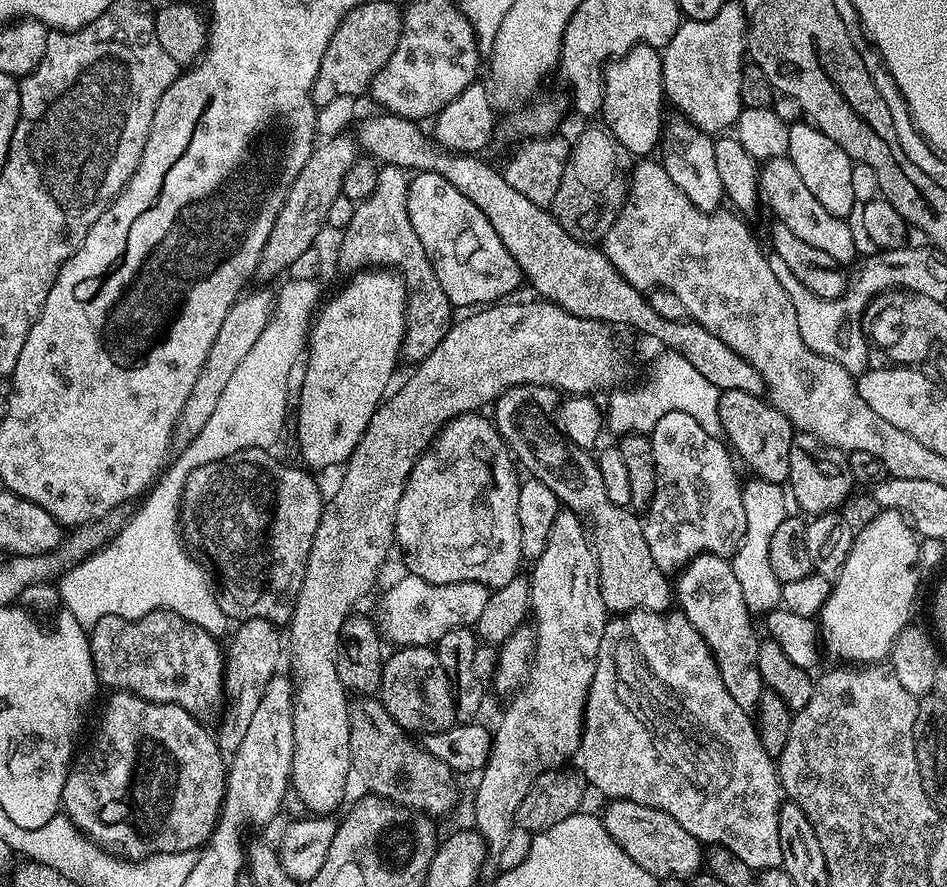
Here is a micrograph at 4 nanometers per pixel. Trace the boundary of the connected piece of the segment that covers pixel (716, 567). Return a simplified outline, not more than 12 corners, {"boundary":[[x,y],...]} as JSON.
{"boundary":[[701,552],[674,600],[746,713],[766,691],[731,563]]}

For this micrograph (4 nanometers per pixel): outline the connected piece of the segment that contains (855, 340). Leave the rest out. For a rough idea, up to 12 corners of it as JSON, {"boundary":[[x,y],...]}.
{"boundary":[[771,251],[802,342],[850,373],[869,367],[861,311],[875,277],[860,272],[844,295],[818,298]]}

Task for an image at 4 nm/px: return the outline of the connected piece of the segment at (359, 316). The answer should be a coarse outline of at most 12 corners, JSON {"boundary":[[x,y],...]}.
{"boundary":[[360,270],[308,329],[296,444],[351,458],[402,360],[408,291]]}

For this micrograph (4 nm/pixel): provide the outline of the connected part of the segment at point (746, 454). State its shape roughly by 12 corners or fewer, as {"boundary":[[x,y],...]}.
{"boundary":[[720,393],[731,451],[783,485],[792,423],[764,396]]}

